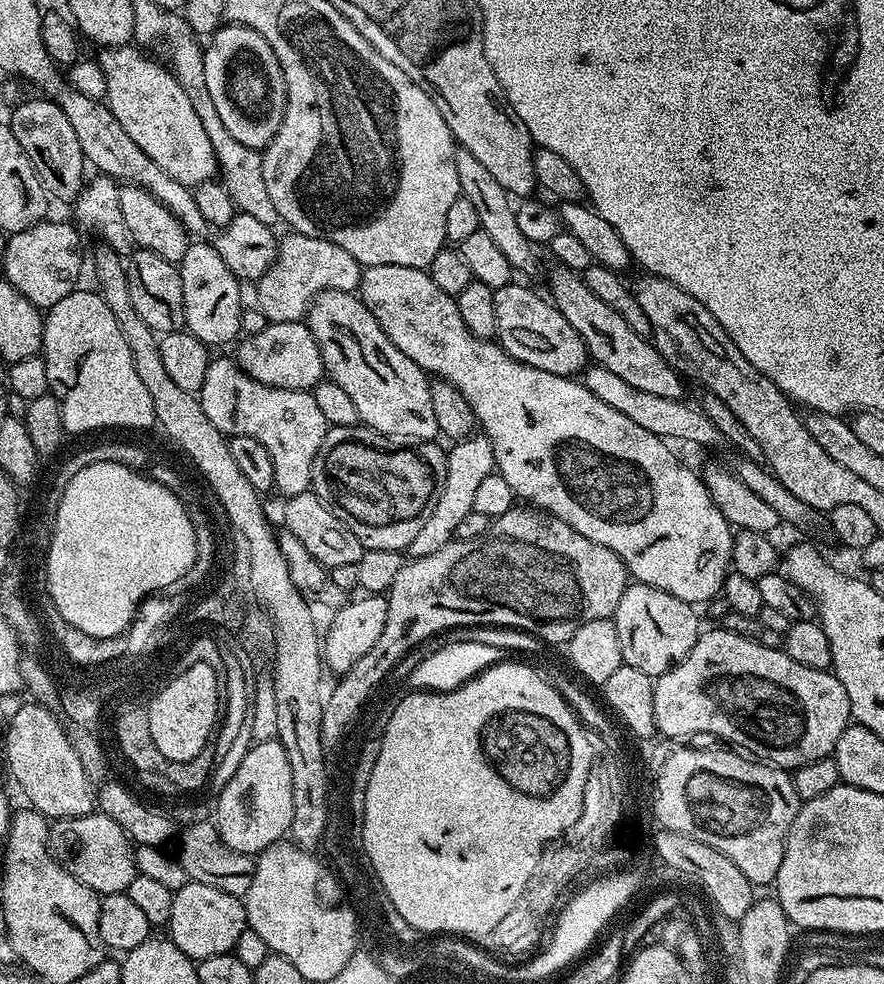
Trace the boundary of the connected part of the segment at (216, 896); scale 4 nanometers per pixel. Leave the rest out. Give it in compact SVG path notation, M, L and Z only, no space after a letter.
M190 882L174 892L172 897L174 910L170 910L170 918L166 925L167 935L178 946L178 950L182 950L193 962L214 958L218 954L231 953L235 949L242 930L248 927L243 899L234 894L226 894L226 890L214 890L214 886L202 886Z

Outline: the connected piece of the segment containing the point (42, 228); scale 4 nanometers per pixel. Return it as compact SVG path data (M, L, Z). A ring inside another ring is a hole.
M45 218L21 232L13 232L4 244L3 279L21 292L41 310L52 308L66 294L77 291L80 267L85 267L86 256L80 253L80 236L75 223Z

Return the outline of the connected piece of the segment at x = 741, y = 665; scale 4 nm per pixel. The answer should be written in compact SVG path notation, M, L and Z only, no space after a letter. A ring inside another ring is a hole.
M716 626L713 632L705 631L701 634L682 662L675 664L669 672L655 677L652 689L654 722L661 737L717 736L720 739L717 741L727 742L761 761L785 770L795 770L806 762L831 756L838 738L842 738L852 720L850 698L846 698L842 682L838 682L831 671L823 672L802 666L802 662L794 662L794 658L790 658L780 648L762 646L750 638L728 632L722 626Z

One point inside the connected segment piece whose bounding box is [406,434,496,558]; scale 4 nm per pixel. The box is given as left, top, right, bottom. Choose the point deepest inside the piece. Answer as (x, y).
(471, 460)

